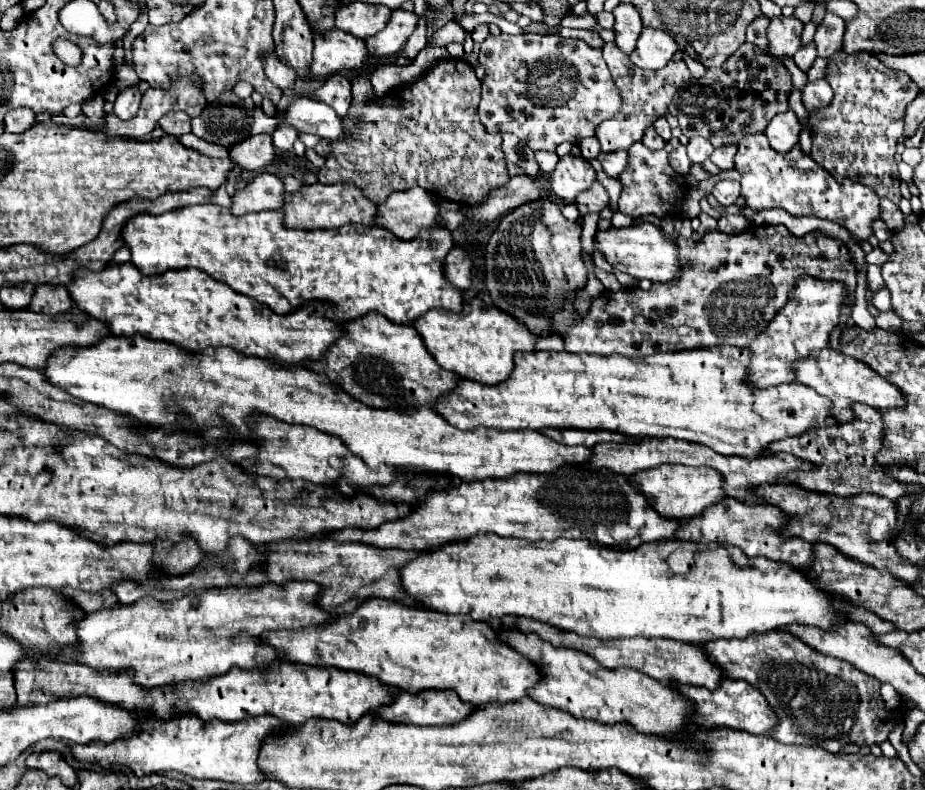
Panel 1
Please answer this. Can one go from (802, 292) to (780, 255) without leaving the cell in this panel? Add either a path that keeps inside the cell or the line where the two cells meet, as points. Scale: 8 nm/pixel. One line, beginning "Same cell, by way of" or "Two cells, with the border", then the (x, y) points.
Two cells, with the border (772, 318), (786, 304), (790, 290), (798, 283), (798, 280), (802, 279), (802, 276), (811, 276), (821, 281), (840, 281), (841, 283)

